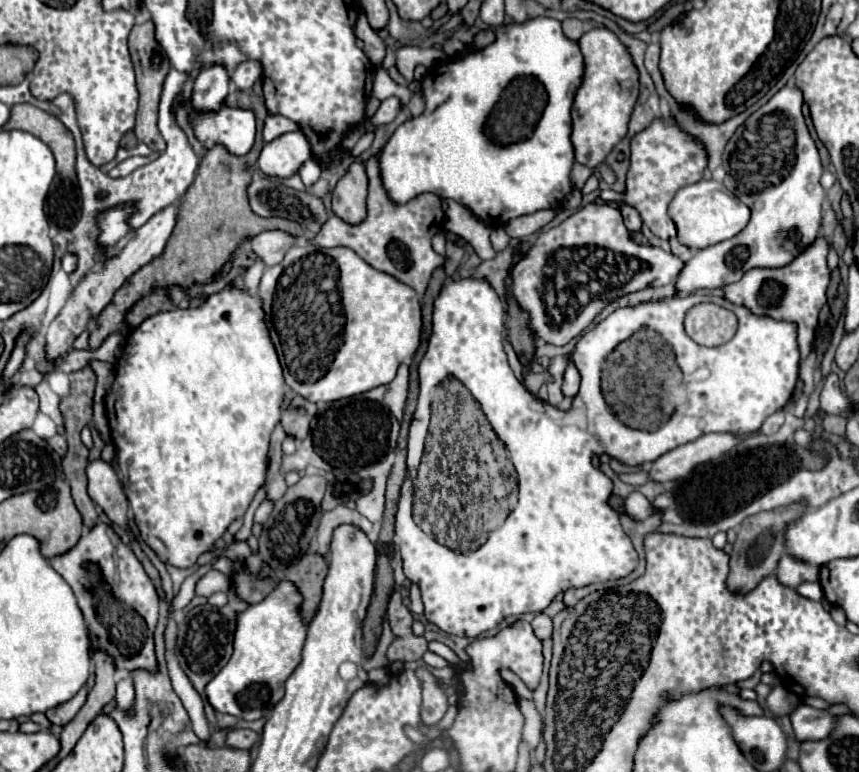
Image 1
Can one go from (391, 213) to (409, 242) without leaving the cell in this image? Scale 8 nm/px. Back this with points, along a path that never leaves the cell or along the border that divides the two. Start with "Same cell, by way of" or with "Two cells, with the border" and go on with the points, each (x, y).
Same cell, by way of (397, 229)

